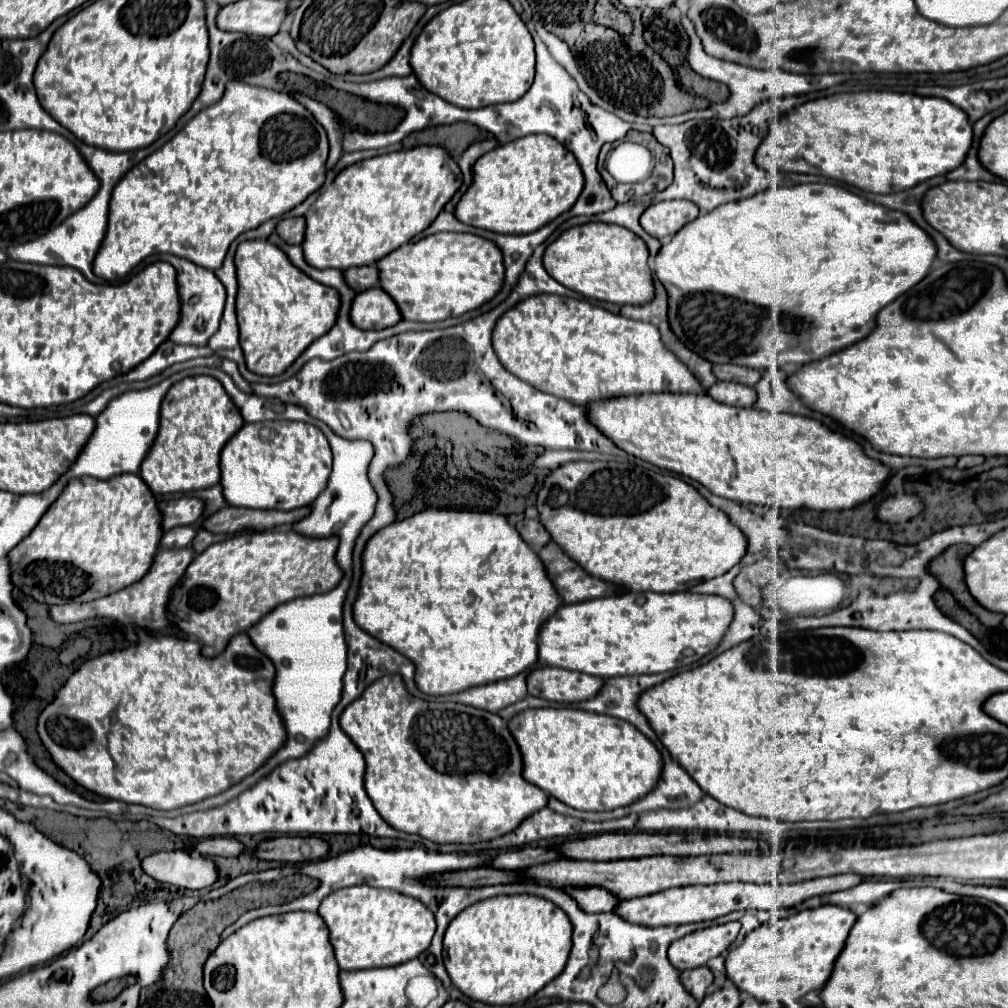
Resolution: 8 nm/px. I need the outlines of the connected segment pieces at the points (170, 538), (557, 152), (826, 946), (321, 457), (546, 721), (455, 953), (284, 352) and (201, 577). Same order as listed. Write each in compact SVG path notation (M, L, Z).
M182 526L182 528L176 528L176 530L168 530L160 538L160 548L162 550L166 550L166 548L186 548L194 540L194 536L196 536L194 526Z
M532 134L496 146L472 166L472 184L454 208L462 224L500 232L528 234L570 210L584 188L576 158L548 134Z
M820 906L820 912L802 910L790 918L778 918L772 924L760 924L748 932L740 946L726 956L726 976L760 1002L780 1002L782 998L798 1000L812 990L820 990L832 974L834 962L844 948L856 914L842 906Z
M276 420L244 424L222 448L220 484L228 506L254 510L294 510L312 504L328 484L332 452L316 426Z
M528 708L508 722L508 730L512 730L516 744L524 754L524 778L548 796L554 796L576 810L604 812L628 806L630 802L636 802L636 798L648 794L648 790L656 786L656 778L660 778L662 758L656 746L634 726L628 726L628 722L608 718L606 714L588 714L572 708Z
M496 896L462 910L446 928L446 972L452 984L472 1000L514 1004L530 998L556 978L570 954L572 924L552 902L530 896Z
M266 240L240 242L234 264L238 276L236 318L246 368L260 376L278 376L308 348L308 342L332 328L340 298L336 290L296 270L288 256Z
M292 530L246 532L212 544L190 562L180 584L172 588L166 616L182 632L200 640L206 658L214 658L224 652L234 632L248 630L278 604L332 590L342 578L334 560L336 548L334 536L308 538Z

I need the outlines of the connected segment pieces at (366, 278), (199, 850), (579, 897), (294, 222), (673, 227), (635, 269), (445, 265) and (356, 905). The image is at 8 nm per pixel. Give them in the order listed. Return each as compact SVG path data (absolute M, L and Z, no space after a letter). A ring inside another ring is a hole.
M358 266L352 270L344 270L342 274L354 292L362 292L372 286L378 286L378 268L376 266Z
M208 838L188 848L188 852L202 856L238 856L244 852L244 846L234 838Z
M566 888L566 892L572 894L586 912L612 912L612 908L618 904L618 898L604 888Z
M284 218L276 224L276 234L286 242L286 244L300 244L304 240L304 218Z
M666 200L648 206L640 216L640 226L658 240L672 238L682 226L698 216L698 206L690 200Z
M588 222L564 230L544 250L544 268L562 286L584 298L614 304L646 304L654 296L652 272L648 268L648 248L642 238L618 224Z
M438 232L396 248L376 266L380 266L380 288L394 298L402 320L414 322L436 322L470 312L492 300L504 282L500 248L474 234Z
M364 884L332 892L320 902L318 914L330 930L330 944L334 946L340 970L364 970L408 962L430 946L436 930L434 914L420 900Z

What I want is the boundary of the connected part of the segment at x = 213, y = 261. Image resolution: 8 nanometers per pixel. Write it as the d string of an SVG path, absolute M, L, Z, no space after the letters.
M232 80L226 84L224 96L216 104L200 110L160 150L128 170L116 184L108 208L106 236L94 258L92 270L104 280L114 281L126 276L140 260L150 256L152 248L216 270L222 266L228 246L236 236L258 228L270 218L282 216L324 184L326 158L326 132L298 100L286 92Z

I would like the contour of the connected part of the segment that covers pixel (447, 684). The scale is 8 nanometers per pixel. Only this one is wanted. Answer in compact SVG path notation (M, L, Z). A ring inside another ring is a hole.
M428 509L420 514L414 514L410 518L404 518L400 522L392 522L378 530L364 546L362 552L362 578L360 578L360 590L358 598L354 602L354 622L368 634L374 634L380 642L386 646L394 646L394 650L400 650L408 660L416 666L416 686L420 692L430 696L442 696L442 694L456 694L460 690L466 690L468 686L482 686L484 682L496 682L500 678L510 678L520 672L530 670L538 662L538 646L536 636L542 626L542 620L546 622L556 608L562 604L560 596L556 594L554 586L550 584L544 564L538 558L538 554L520 538L514 526L506 522L506 517L493 511L476 512L470 510Z

